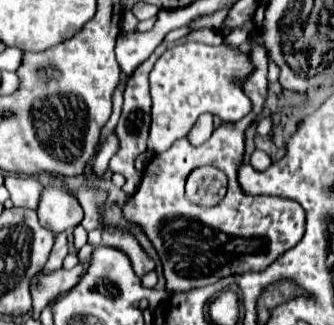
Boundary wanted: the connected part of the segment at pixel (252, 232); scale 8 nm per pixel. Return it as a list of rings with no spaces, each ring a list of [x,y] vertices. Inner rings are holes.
[[[257,34],[249,38],[249,46],[247,54],[253,70],[247,74],[241,88],[251,98],[253,110],[237,122],[221,122],[211,138],[197,148],[191,146],[187,138],[181,138],[167,152],[153,156],[137,192],[123,206],[123,216],[143,226],[159,252],[165,280],[179,280],[183,292],[215,284],[231,274],[263,270],[279,254],[293,248],[305,232],[305,210],[297,202],[277,196],[249,196],[237,182],[237,172],[245,156],[245,130],[262,112],[267,96],[267,52],[257,42]],[[199,166],[217,166],[229,178],[227,196],[213,208],[197,206],[185,196],[185,180],[189,172]],[[217,232],[225,236],[217,236]]]

